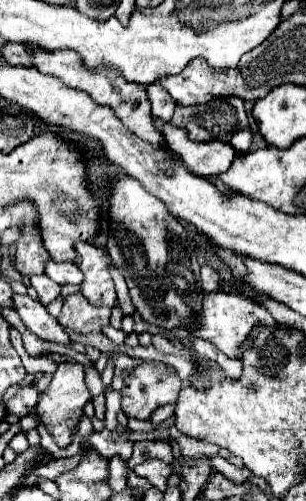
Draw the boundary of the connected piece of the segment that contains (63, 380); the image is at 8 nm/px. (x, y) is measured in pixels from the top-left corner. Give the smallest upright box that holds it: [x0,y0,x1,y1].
[35,363,91,447]

